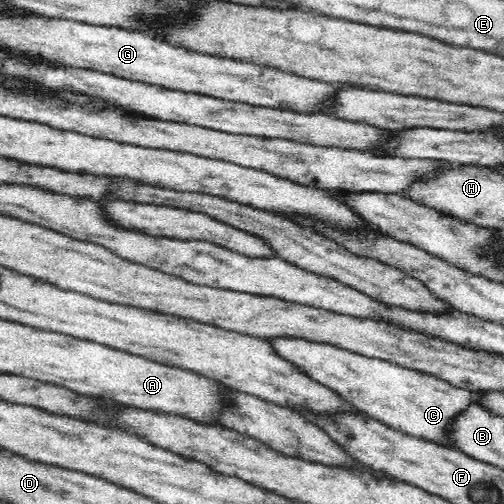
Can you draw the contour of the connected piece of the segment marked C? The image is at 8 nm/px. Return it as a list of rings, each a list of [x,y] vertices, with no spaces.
[[[276,338],[270,340],[276,351],[296,363],[304,373],[320,383],[338,391],[354,407],[382,424],[420,438],[454,449],[450,430],[458,416],[462,416],[472,403],[472,391],[456,388],[437,376],[336,348],[331,344],[320,344],[301,338]]]

